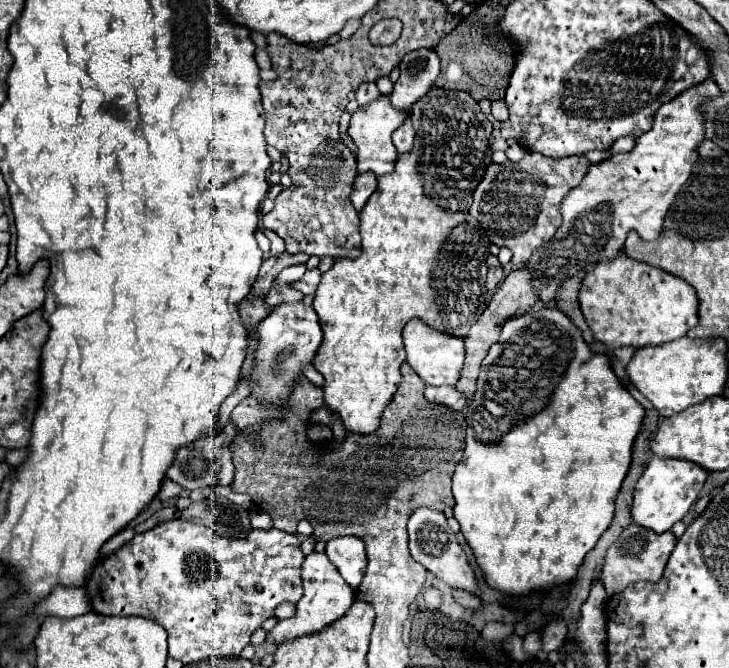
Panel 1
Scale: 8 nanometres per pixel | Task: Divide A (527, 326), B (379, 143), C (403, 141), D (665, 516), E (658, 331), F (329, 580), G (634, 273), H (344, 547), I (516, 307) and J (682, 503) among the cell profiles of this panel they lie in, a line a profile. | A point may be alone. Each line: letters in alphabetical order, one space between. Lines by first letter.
A
B
C
D J
E G
F
H
I

